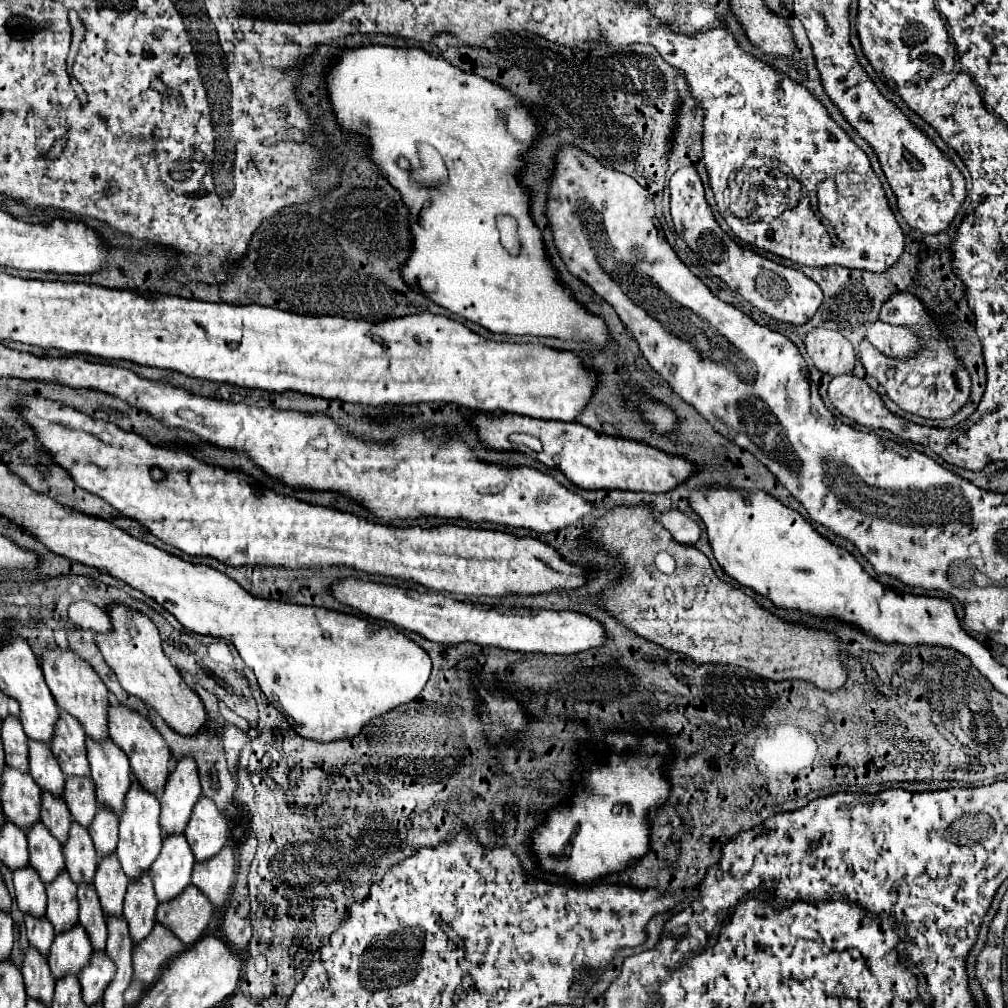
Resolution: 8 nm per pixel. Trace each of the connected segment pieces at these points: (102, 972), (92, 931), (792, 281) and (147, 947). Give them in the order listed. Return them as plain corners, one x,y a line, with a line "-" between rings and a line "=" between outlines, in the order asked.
93,951
91,965
87,965
87,969
83,969
83,973
79,973
83,1001
87,1003
87,1007
101,1001
105,987
111,983
113,977
115,977
115,963
107,957
105,951
103,953
=
79,885
79,923
87,929
93,949
105,949
107,939
107,925
105,925
105,913
99,905
99,897
91,885
91,889
83,889
=
683,167
679,169
671,181
671,217
675,223
675,229
681,239
691,247
691,251
705,263
705,267
723,279
729,289
743,295
749,303
759,307
769,317
791,323
791,325
805,325
819,309
823,301
823,291
815,281
811,281
805,273
779,265
775,261
769,261
761,257
759,253
751,249
739,247
715,221
713,211
705,199
703,183
695,167
=
155,923
153,931
139,943
133,945
133,981
125,993
127,1005
139,1003
145,989
155,983
165,965
179,955
185,945
165,927

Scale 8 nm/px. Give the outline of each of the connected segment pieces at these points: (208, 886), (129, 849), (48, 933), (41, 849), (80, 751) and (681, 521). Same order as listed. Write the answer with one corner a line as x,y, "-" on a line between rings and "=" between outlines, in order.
223,847
211,861
195,863
191,883
207,895
207,899
221,907
231,887
235,885
235,855
231,847
=
139,781
131,783
131,791
127,791
125,803
123,803
123,817
119,817
119,843
117,843
117,857
121,861
123,871
129,879
141,877
145,869
151,867
151,863
157,859
161,851
161,829
159,829
159,799
157,795
149,793
141,787
=
25,917
25,925
27,925
29,943
37,947
39,953
47,955
51,941
55,937
55,929
51,929
51,923
47,921
47,917
43,917
43,921
35,921
35,917
=
41,821
39,825
33,825
27,831
27,839
29,839
29,863
37,869
43,883
51,883
65,869
61,851
63,847
59,845
59,841
55,841
55,837
51,837
51,833
47,833
47,827
=
63,709
59,711
57,727
51,737
51,751
65,775
77,775
77,777
89,775
85,731
81,723
=
667,511
657,515
659,523
673,535
673,539
677,543
687,543
687,545
695,545
695,541
699,539
699,525
697,521
689,519
685,513
681,511

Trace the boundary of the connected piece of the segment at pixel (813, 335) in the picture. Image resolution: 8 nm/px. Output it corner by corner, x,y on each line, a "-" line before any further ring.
819,327
805,337
805,345
809,357
821,373
829,377
853,373
855,349
841,333

